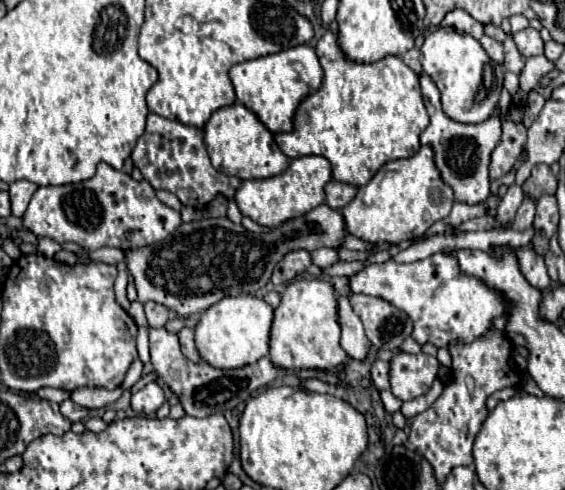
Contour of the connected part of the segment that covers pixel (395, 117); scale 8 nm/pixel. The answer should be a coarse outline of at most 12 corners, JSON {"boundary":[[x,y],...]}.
{"boundary":[[327,31],[323,83],[275,135],[365,185],[429,125],[401,57],[351,61]]}

